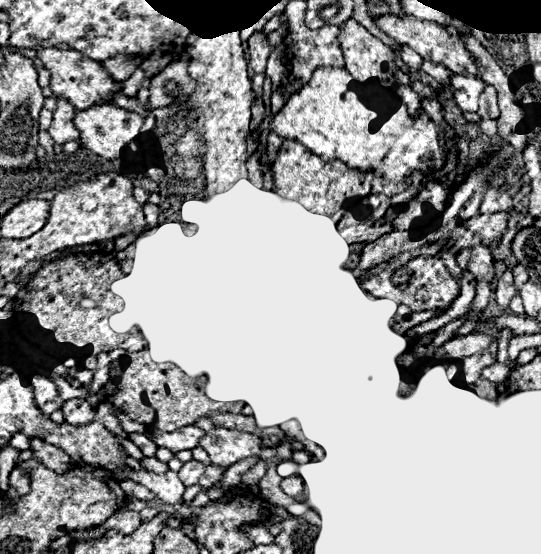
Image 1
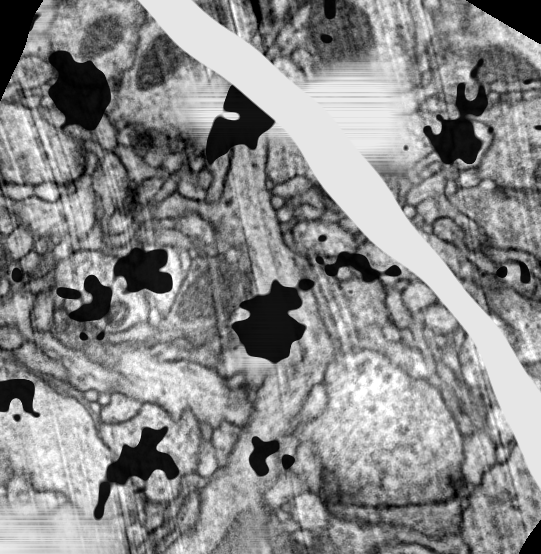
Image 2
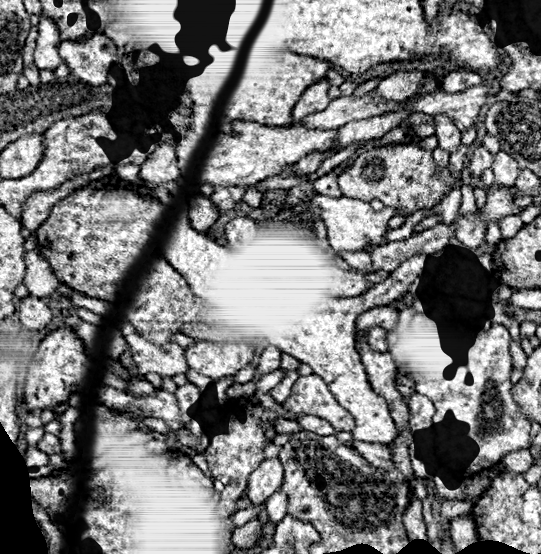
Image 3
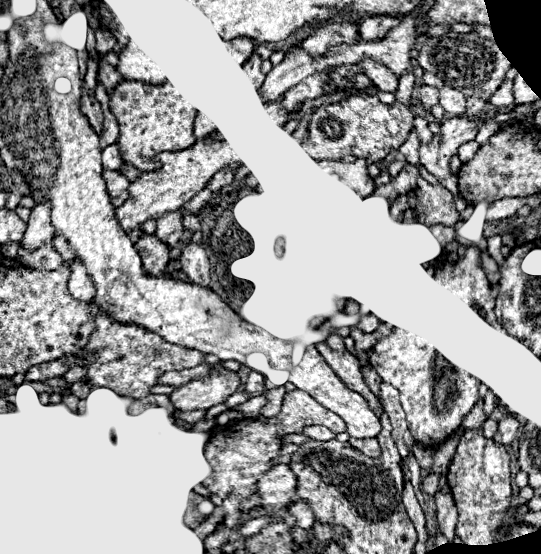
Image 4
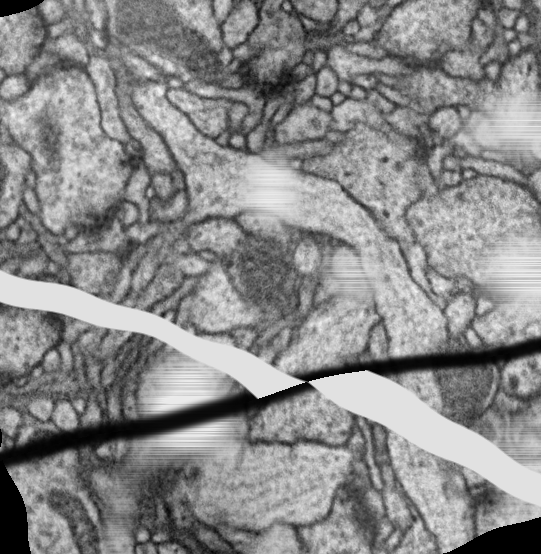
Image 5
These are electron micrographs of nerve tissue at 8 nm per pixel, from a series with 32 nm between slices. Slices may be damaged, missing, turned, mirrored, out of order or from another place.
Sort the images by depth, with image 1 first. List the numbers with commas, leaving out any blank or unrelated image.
1, 5, 3, 4, 2

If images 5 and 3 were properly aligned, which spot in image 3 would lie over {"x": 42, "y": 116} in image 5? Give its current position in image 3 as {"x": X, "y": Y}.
{"x": 494, "y": 430}

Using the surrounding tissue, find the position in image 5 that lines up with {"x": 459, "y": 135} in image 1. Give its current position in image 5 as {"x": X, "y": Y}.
{"x": 168, "y": 514}

